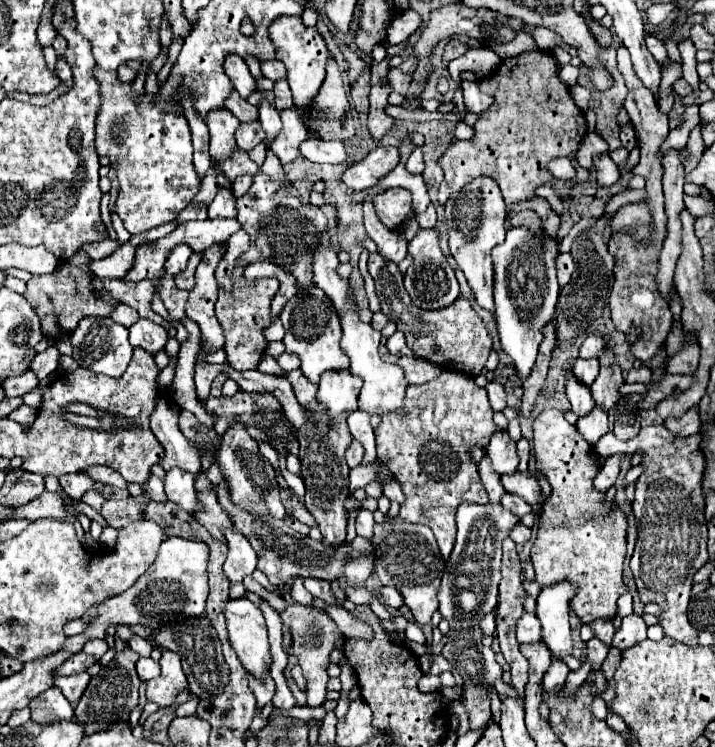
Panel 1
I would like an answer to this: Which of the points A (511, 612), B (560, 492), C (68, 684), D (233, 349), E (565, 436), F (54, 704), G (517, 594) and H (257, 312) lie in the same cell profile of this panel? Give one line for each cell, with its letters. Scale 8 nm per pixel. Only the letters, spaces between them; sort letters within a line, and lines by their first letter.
A G
B E
C
D H
F

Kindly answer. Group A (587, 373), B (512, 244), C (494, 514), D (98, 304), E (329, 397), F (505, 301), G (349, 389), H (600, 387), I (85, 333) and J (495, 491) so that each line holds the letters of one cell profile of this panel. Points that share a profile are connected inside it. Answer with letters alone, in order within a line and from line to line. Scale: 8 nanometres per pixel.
A
B F
C
D
E G
H
I
J

